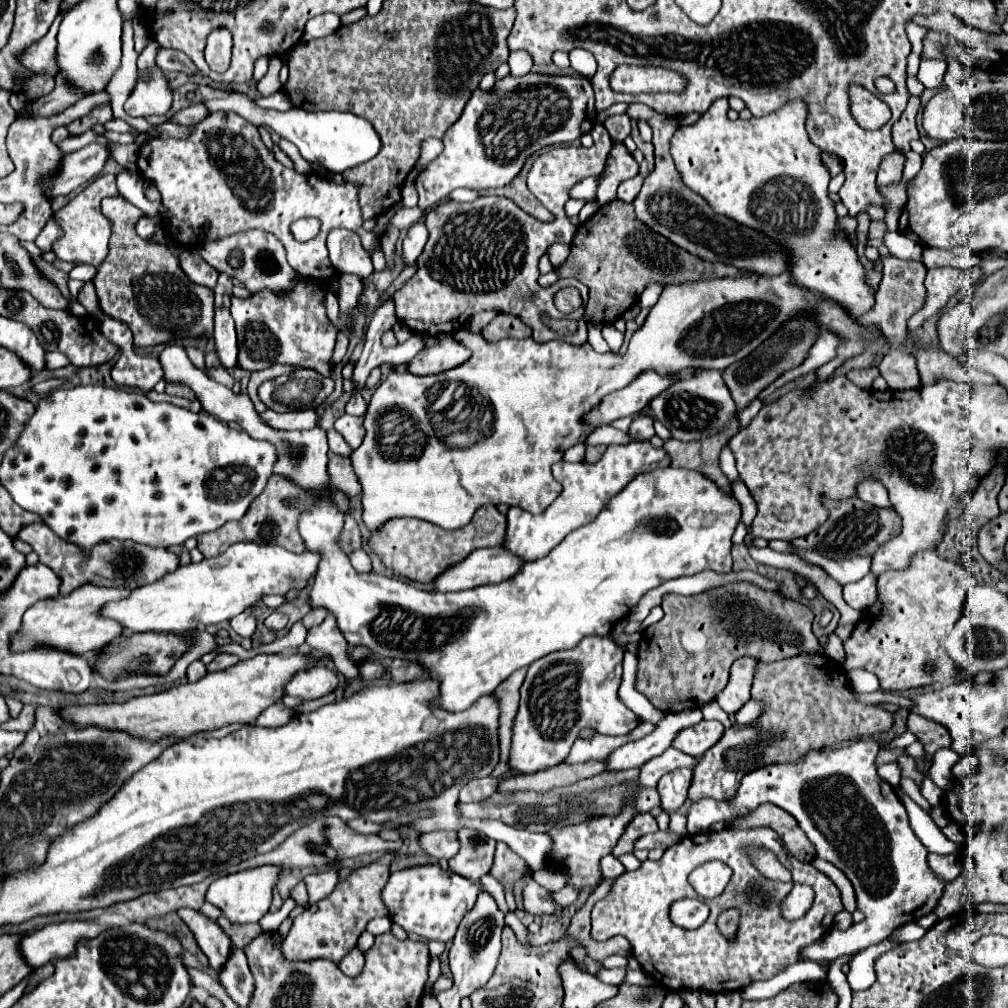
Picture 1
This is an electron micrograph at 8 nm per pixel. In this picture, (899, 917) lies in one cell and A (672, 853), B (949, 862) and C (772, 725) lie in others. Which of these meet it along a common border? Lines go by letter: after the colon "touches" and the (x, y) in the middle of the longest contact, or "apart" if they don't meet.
A: touches (811, 943)
B: touches (934, 871)
C: touches (767, 765)

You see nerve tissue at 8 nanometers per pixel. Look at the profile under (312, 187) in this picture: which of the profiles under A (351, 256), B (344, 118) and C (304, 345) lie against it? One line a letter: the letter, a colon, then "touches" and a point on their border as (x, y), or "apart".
A: touches (328, 249)
B: touches (237, 115)
C: touches (313, 280)

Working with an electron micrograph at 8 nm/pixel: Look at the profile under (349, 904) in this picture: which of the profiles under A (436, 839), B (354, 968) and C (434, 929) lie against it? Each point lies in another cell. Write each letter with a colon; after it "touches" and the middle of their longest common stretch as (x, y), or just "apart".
A: apart
B: touches (346, 955)
C: touches (382, 897)

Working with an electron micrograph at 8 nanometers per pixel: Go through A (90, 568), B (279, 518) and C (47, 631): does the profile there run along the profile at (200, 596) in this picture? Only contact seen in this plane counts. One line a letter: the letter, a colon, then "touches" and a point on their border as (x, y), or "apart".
A: touches (157, 580)
B: touches (257, 543)
C: touches (112, 618)

